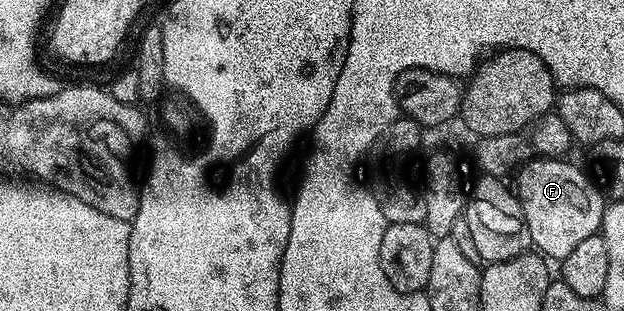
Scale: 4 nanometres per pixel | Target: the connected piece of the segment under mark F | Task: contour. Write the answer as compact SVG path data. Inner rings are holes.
M540 157L528 161L516 178L515 193L522 206L532 245L546 259L562 260L582 239L596 235L602 229L606 197L602 191L588 192L582 172L569 160Z

